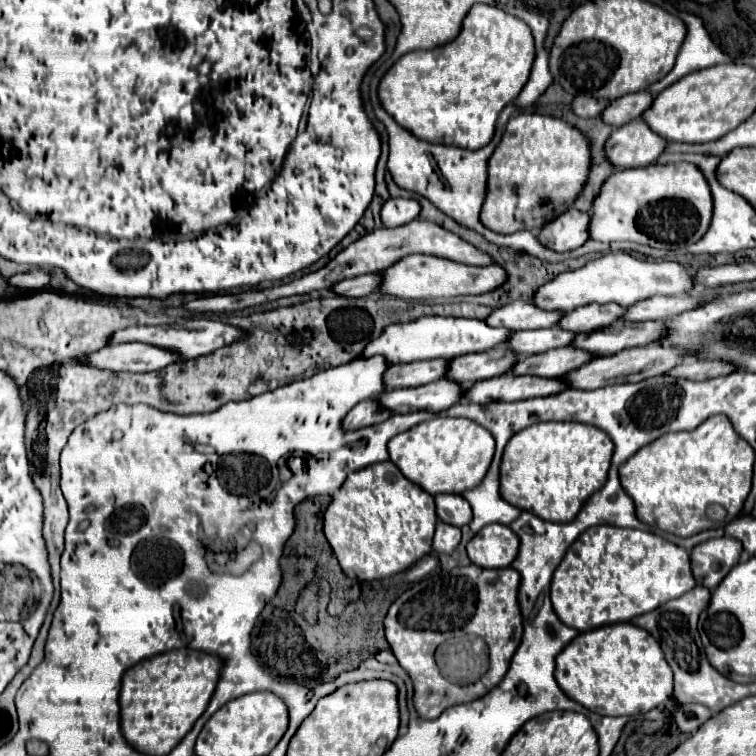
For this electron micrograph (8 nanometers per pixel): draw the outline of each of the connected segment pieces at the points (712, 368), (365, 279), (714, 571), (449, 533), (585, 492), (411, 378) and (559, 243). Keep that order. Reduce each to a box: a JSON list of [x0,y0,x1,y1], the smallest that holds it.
[[670,358,736,380],[330,274,380,296],[690,536,740,588],[434,522,460,554],[500,422,614,522],[384,360,448,390],[538,208,588,252]]

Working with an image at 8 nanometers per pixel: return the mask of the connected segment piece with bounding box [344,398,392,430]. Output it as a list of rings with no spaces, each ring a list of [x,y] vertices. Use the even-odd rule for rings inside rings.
[[[374,398],[358,402],[344,418],[344,430],[356,430],[356,428],[364,428],[364,426],[372,426],[372,424],[380,424],[382,420],[386,420],[388,416],[392,416],[392,412],[382,410]]]

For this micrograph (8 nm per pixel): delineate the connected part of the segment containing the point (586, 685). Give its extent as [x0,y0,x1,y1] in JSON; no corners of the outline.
[554,622,672,716]

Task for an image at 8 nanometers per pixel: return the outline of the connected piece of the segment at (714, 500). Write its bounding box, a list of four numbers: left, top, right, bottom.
[618,416,752,536]

